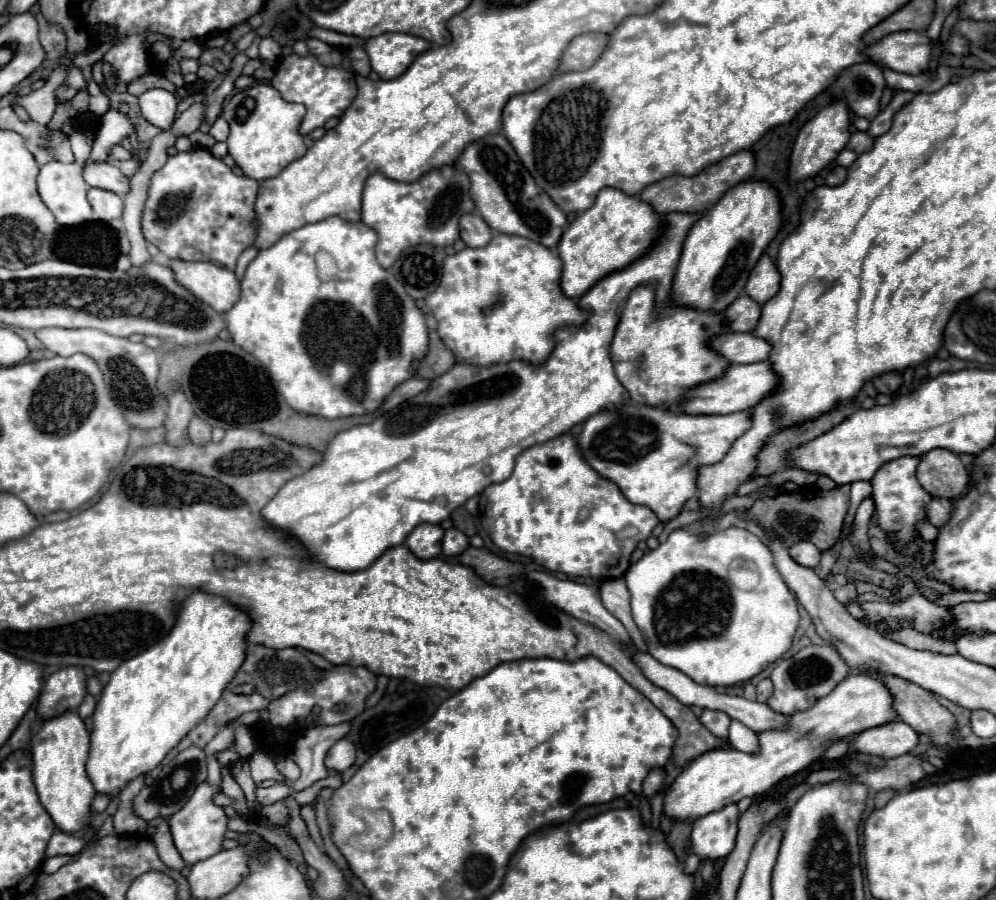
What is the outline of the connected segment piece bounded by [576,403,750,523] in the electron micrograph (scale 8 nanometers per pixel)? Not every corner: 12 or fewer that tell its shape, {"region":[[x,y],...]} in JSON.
{"region":[[626,403],[576,437],[598,475],[662,523],[696,495],[750,411]]}

